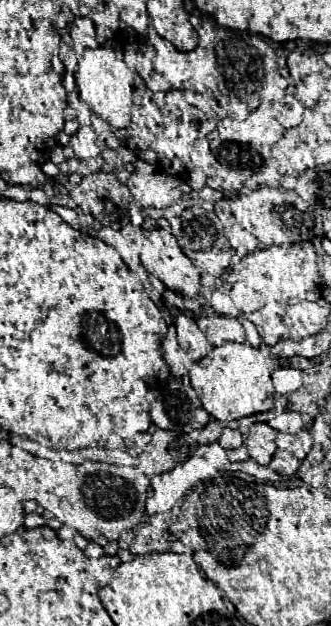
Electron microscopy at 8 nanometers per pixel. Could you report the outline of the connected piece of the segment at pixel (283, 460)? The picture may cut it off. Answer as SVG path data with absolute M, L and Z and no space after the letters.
M277 451L277 453L271 457L271 461L269 461L267 467L269 467L271 471L279 473L279 475L289 477L289 475L293 475L293 473L299 469L299 461L295 461L291 455L287 455L287 453L283 453L283 451Z

